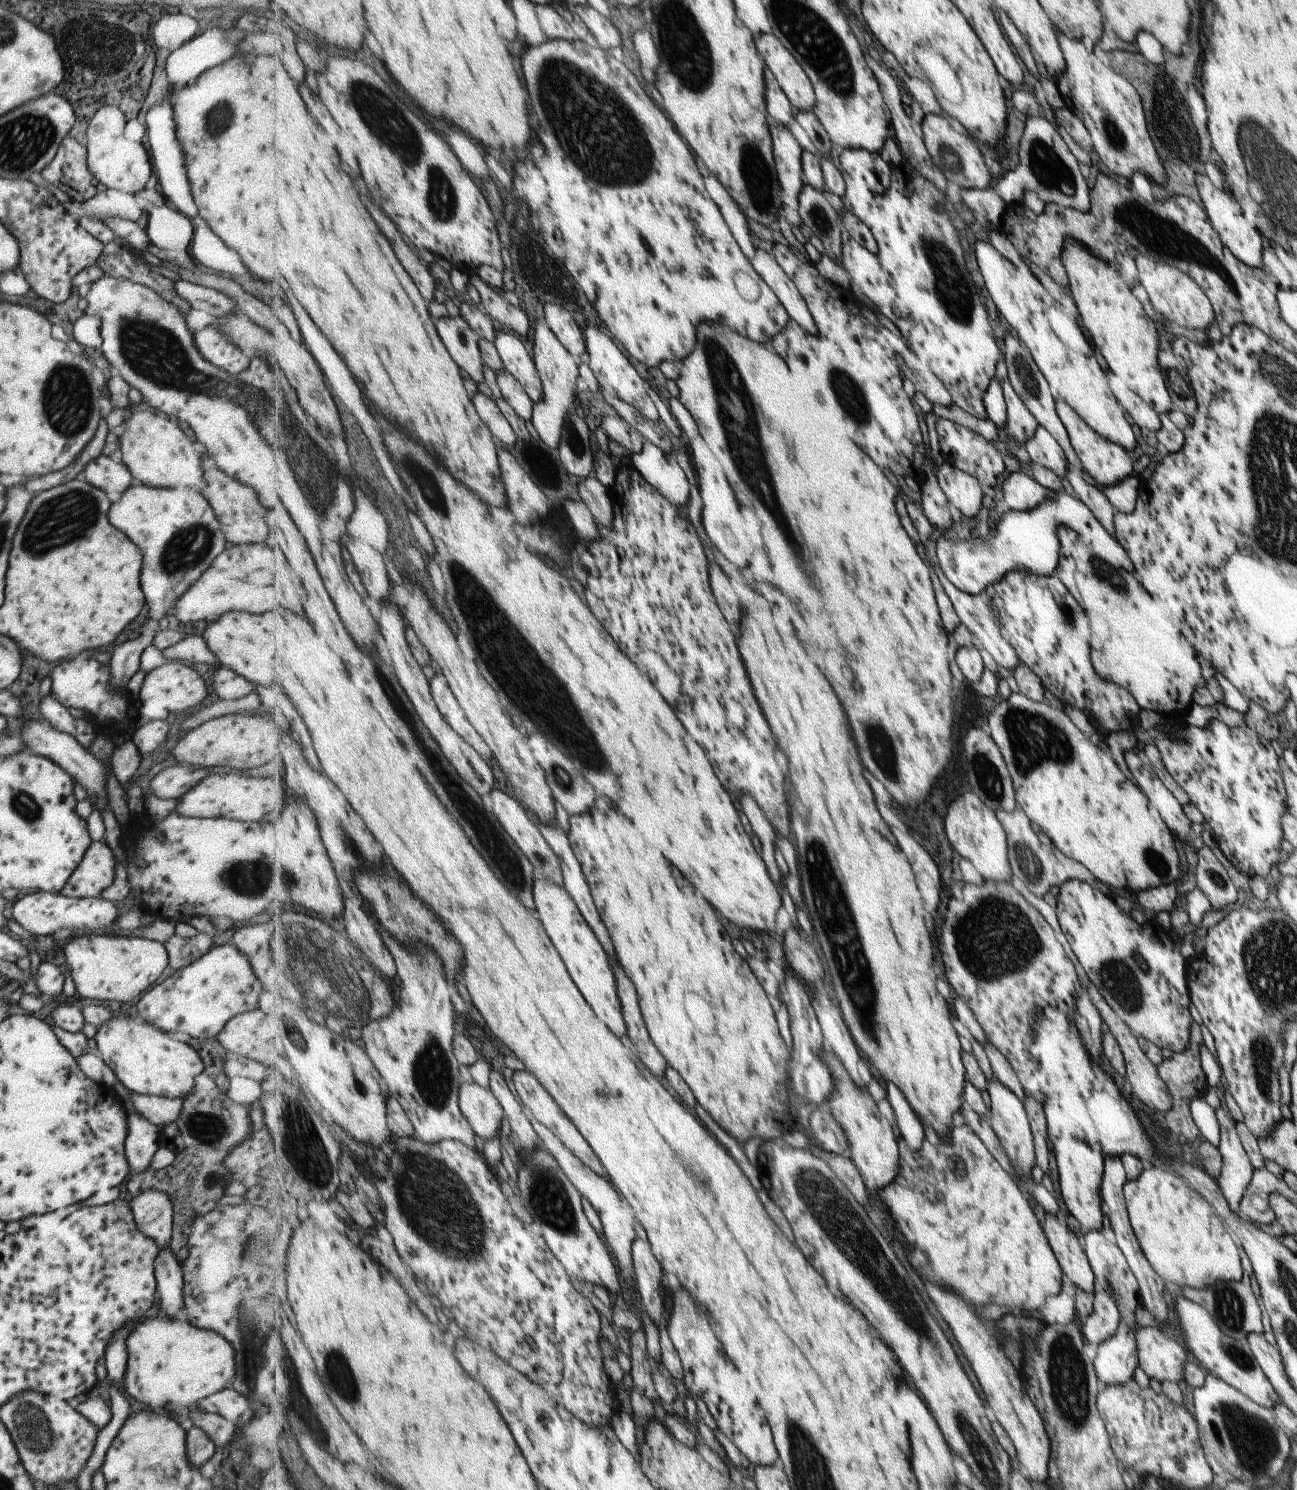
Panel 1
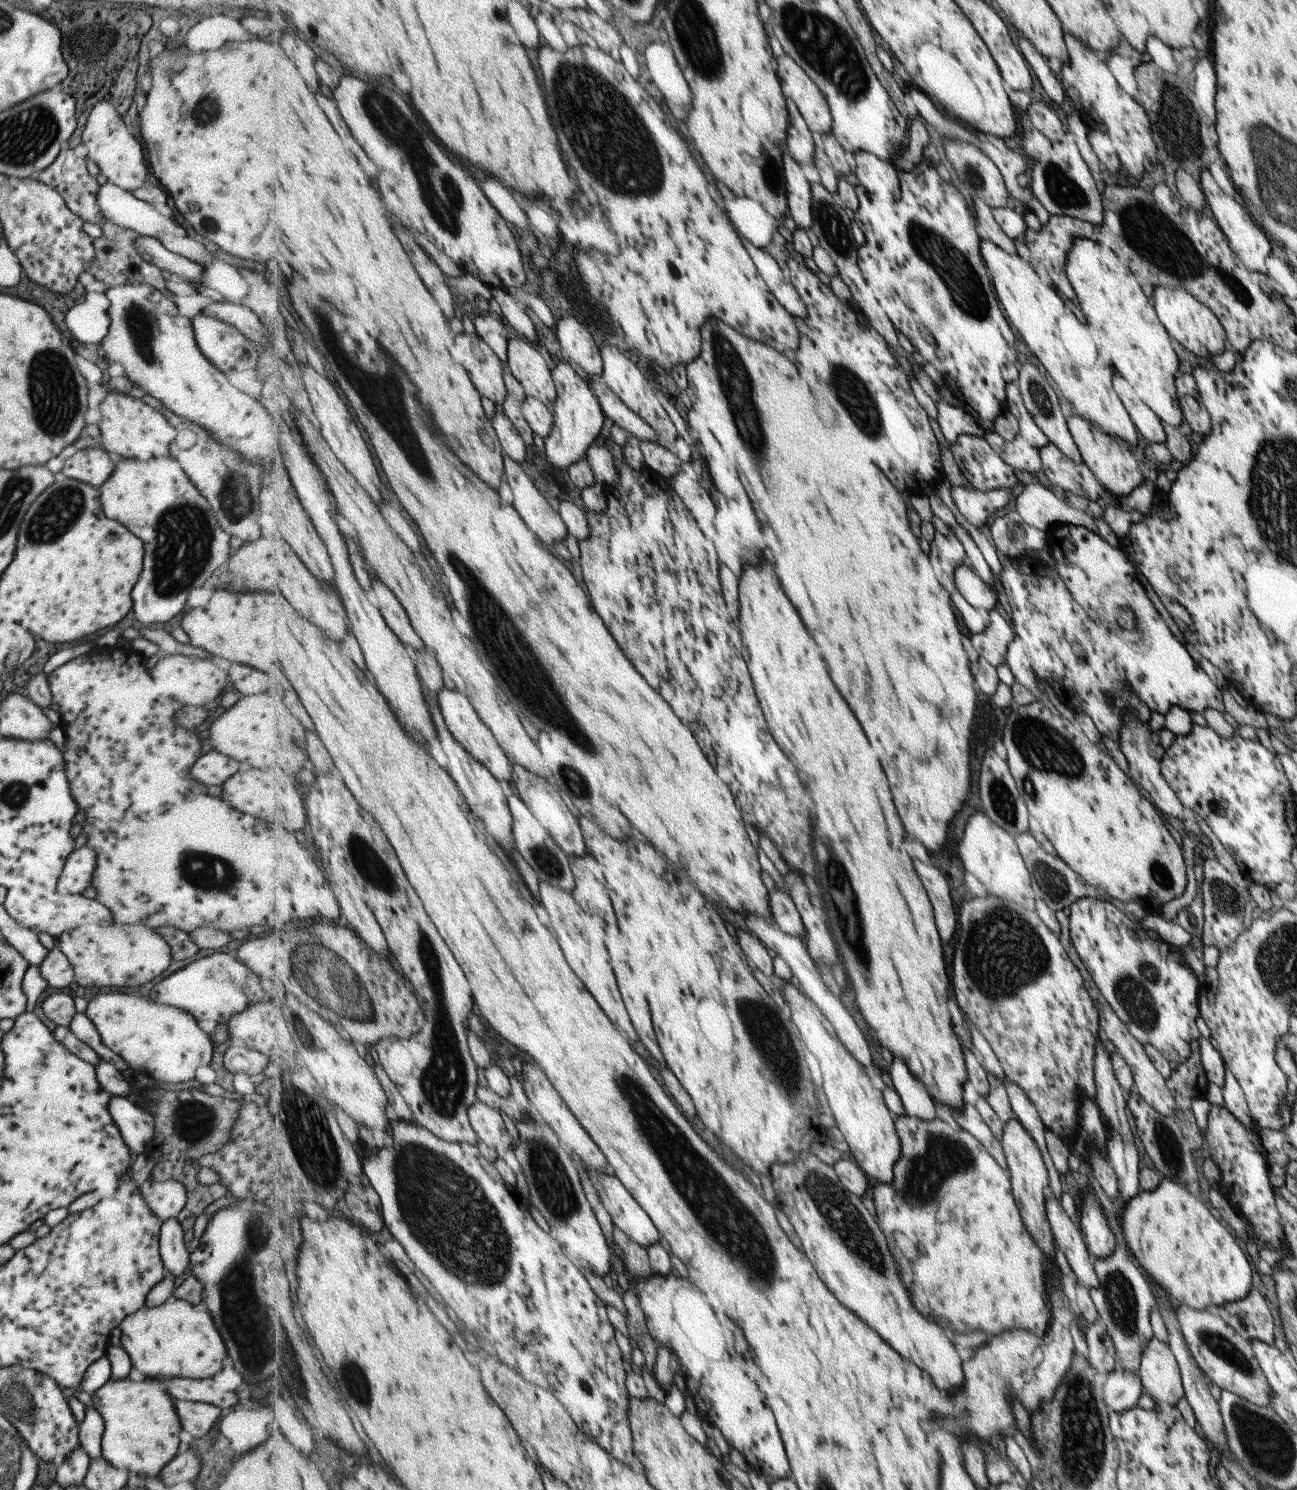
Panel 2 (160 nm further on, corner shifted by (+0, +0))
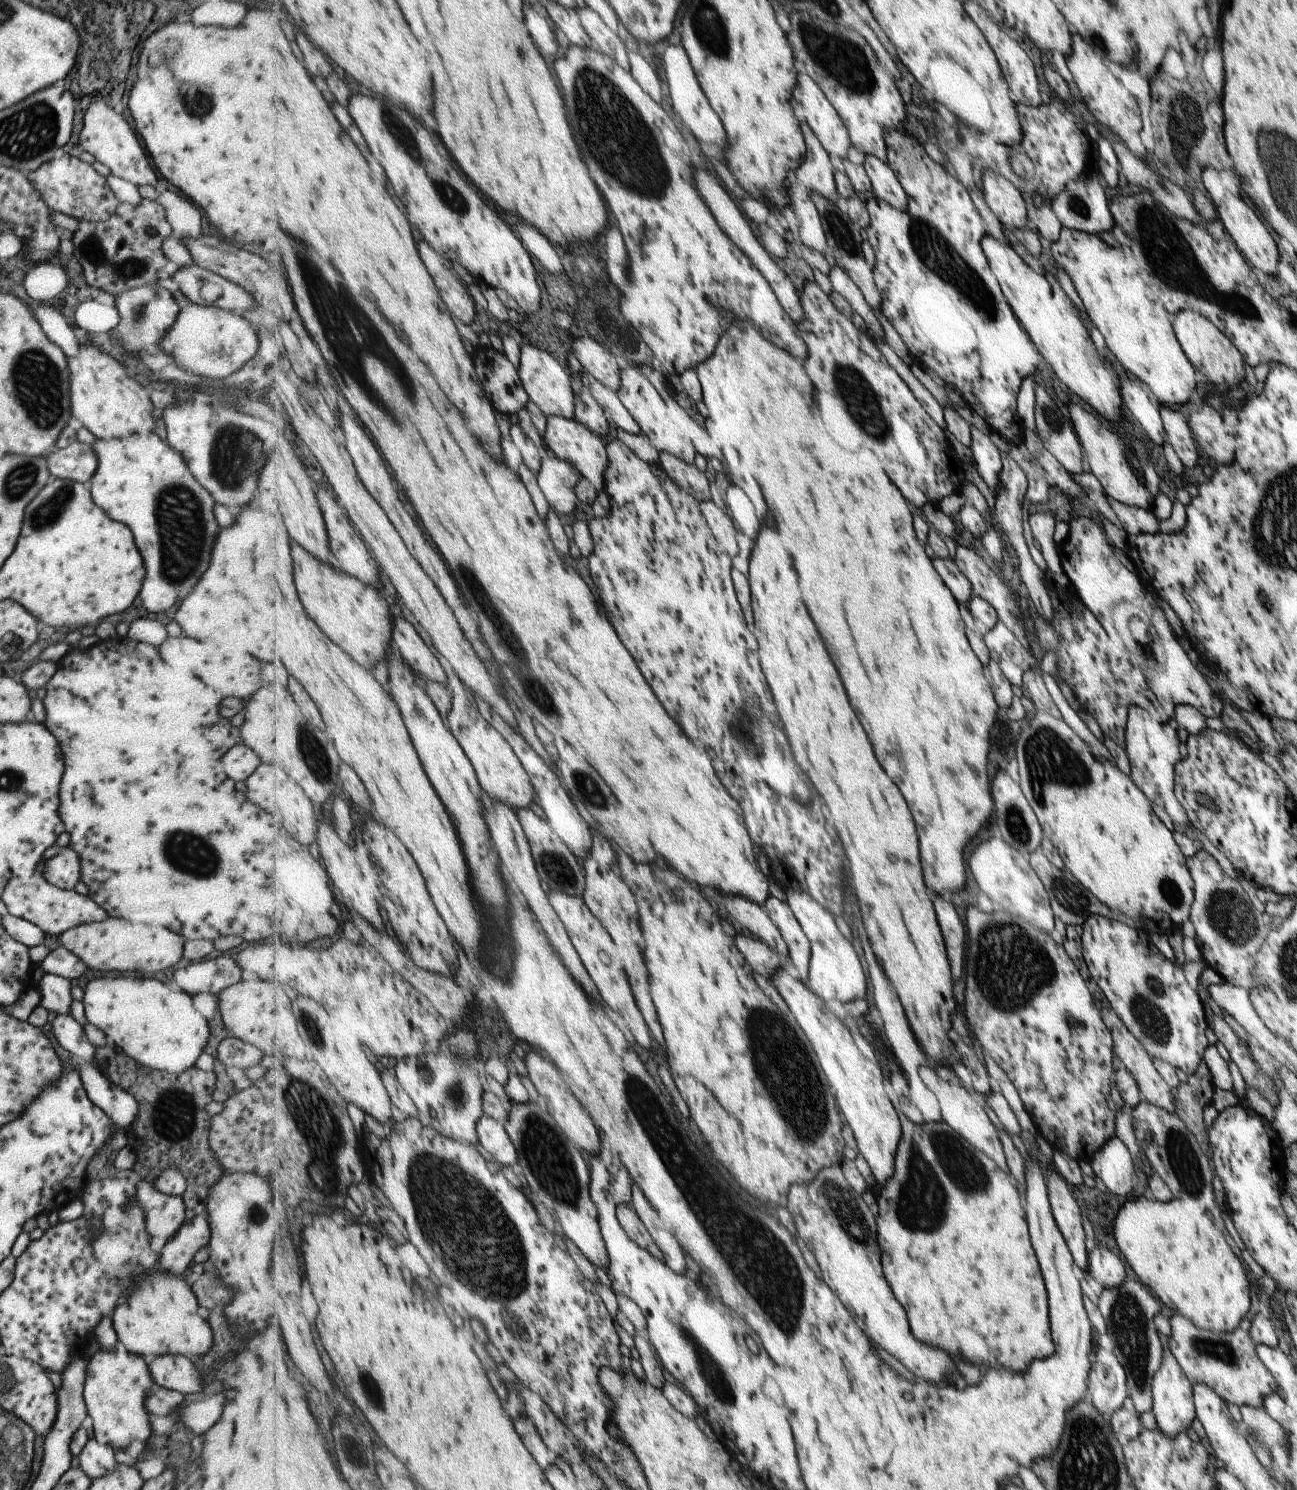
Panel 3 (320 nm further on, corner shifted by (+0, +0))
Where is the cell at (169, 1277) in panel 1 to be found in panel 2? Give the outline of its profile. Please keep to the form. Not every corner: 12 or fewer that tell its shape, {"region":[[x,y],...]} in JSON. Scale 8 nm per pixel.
{"region":[[163,1219],[158,1253],[164,1270],[175,1278],[188,1266],[181,1225]]}

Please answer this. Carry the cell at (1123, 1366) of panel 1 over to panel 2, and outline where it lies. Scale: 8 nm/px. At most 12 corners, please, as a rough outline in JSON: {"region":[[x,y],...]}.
{"region":[[1114,1368],[1106,1374],[1103,1396],[1109,1411],[1139,1406],[1137,1374]]}

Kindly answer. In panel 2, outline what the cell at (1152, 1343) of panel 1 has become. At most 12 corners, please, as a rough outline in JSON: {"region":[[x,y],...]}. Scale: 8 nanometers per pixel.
{"region":[[1149,1340],[1138,1376],[1156,1406],[1184,1397],[1175,1357]]}

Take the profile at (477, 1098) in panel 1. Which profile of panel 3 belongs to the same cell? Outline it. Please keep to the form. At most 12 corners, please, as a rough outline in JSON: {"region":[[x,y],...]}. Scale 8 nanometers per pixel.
{"region":[[484,1112],[480,1144],[501,1166],[515,1166],[518,1150],[505,1124]]}

